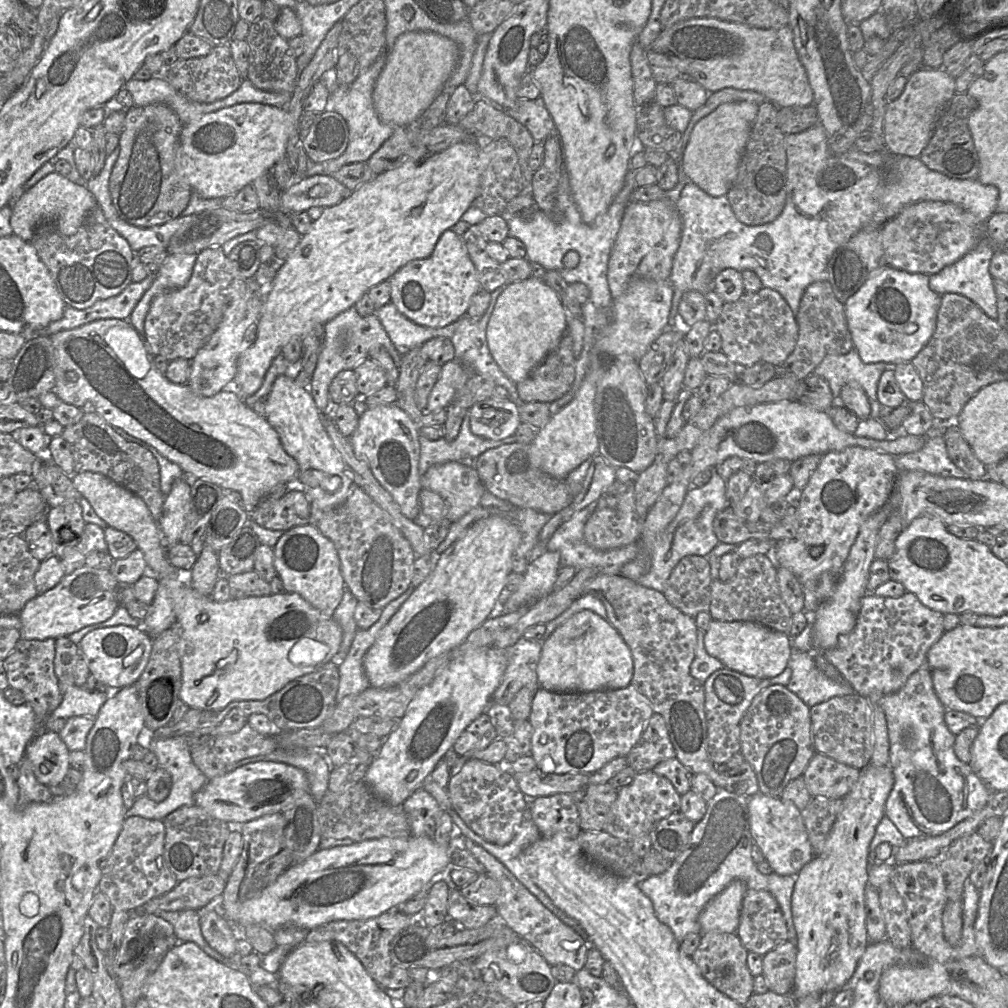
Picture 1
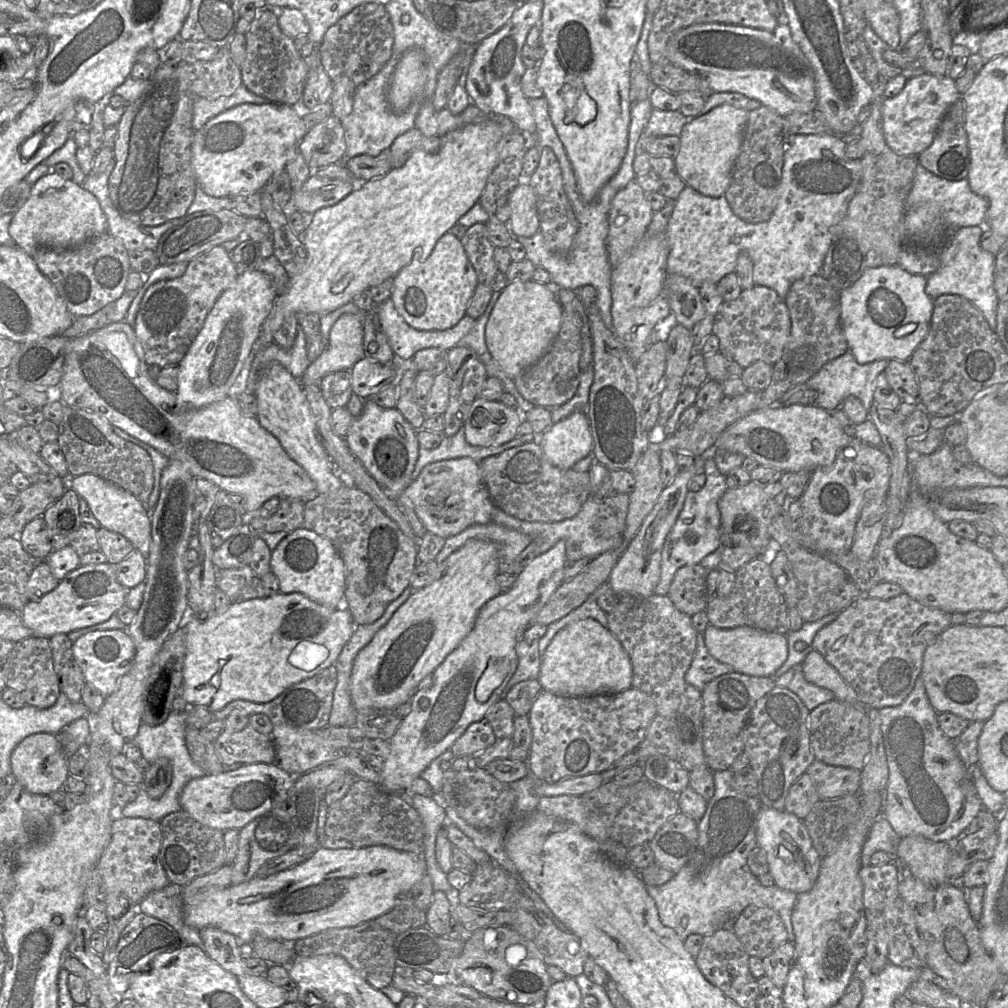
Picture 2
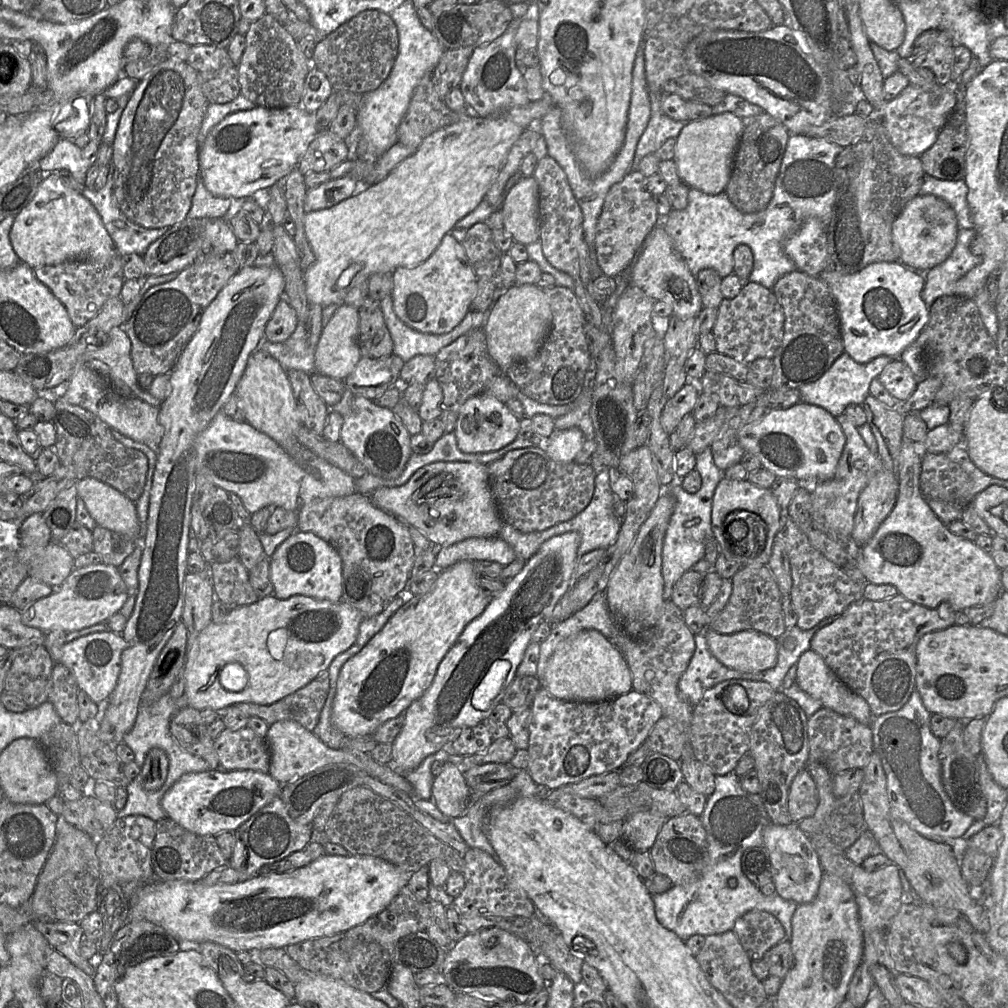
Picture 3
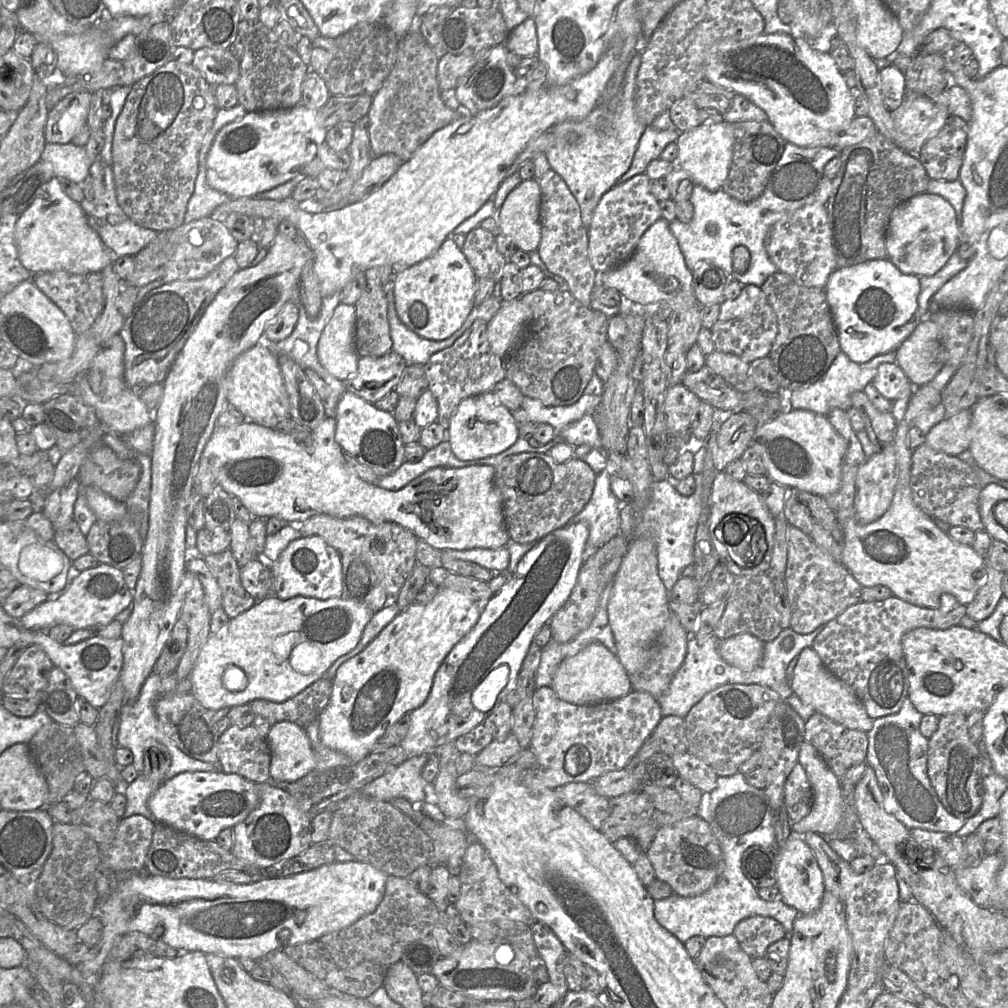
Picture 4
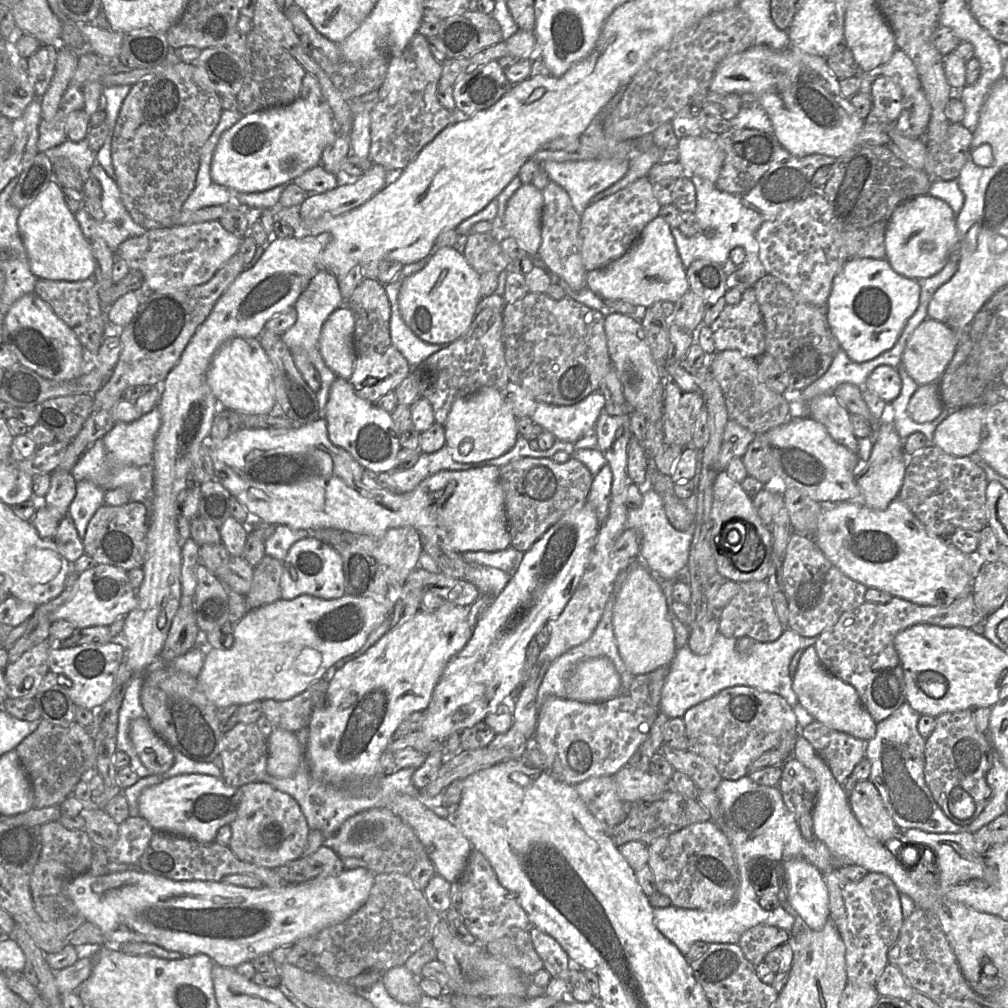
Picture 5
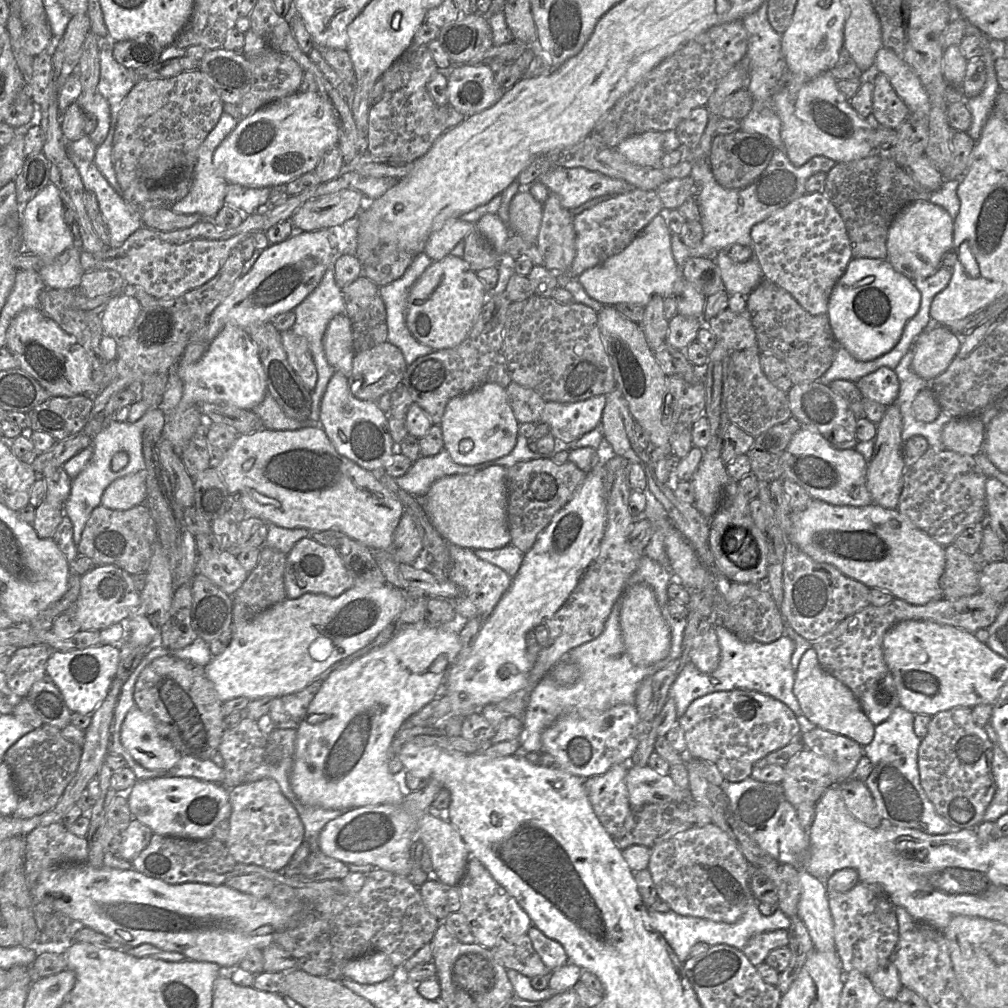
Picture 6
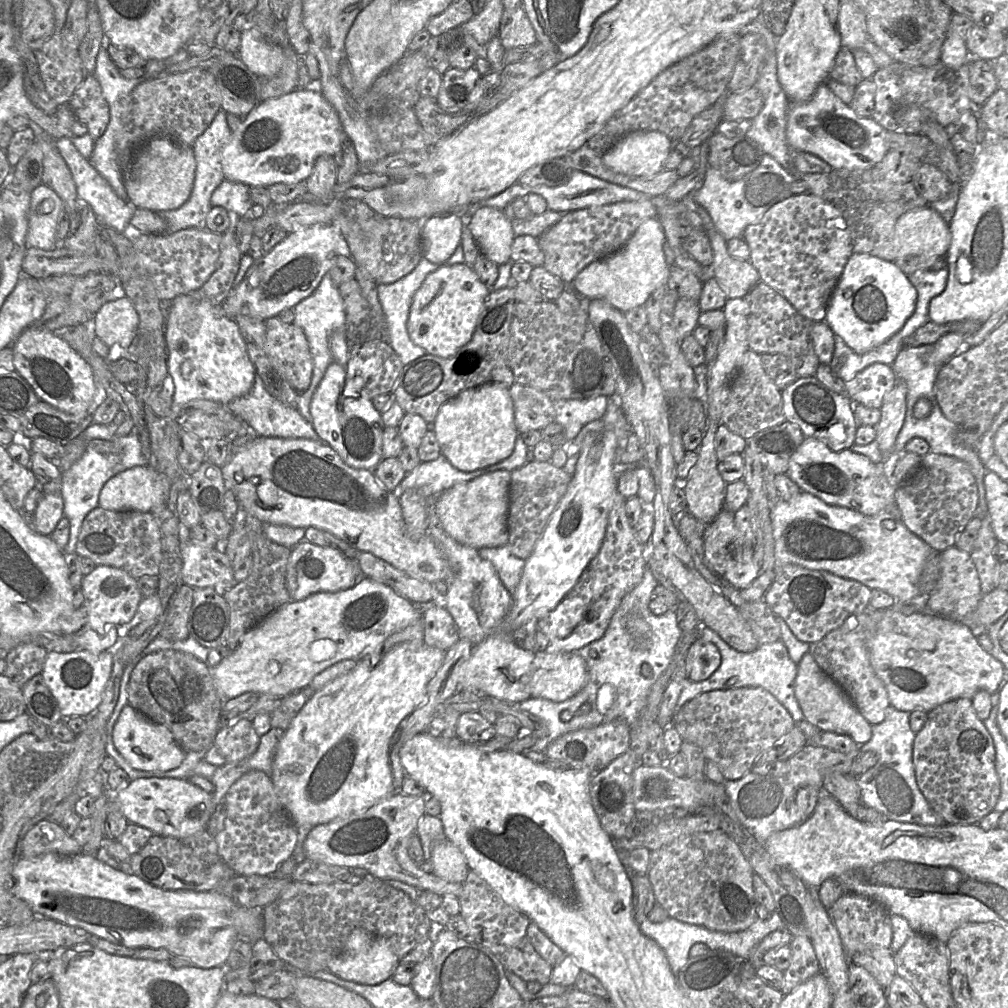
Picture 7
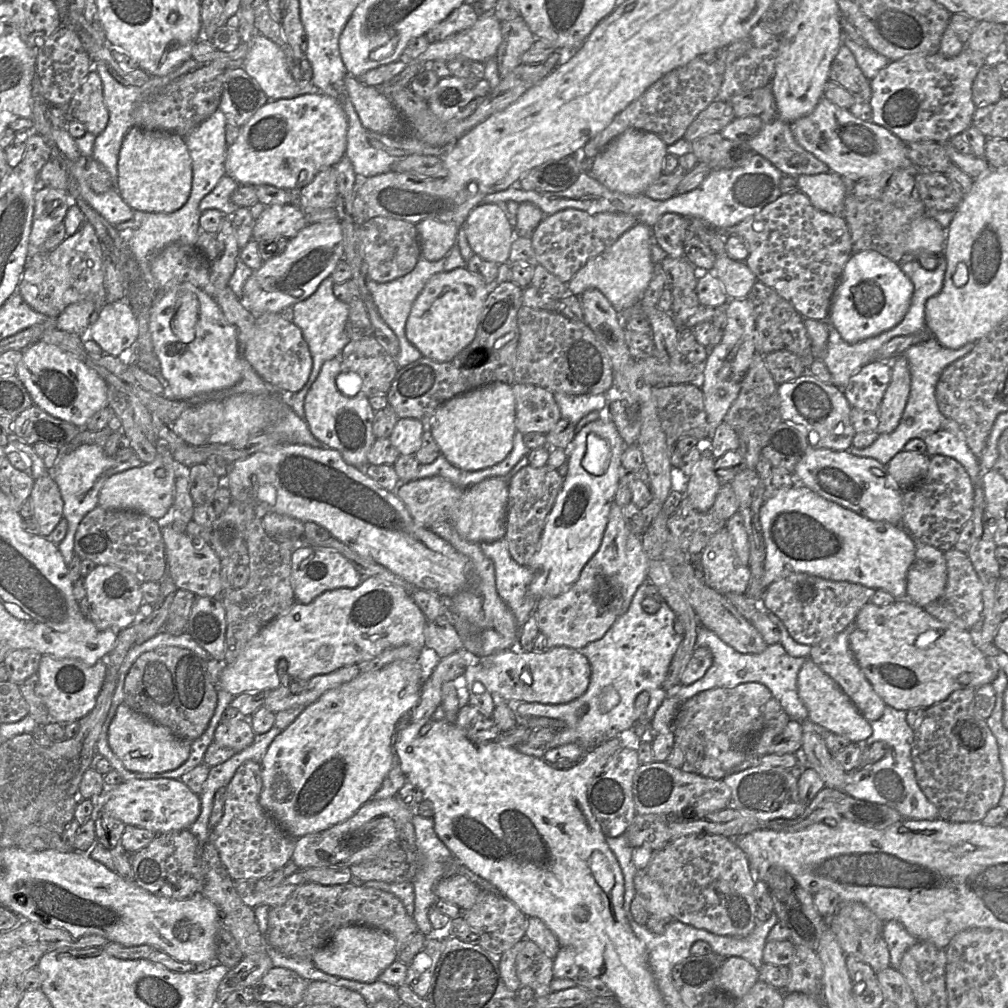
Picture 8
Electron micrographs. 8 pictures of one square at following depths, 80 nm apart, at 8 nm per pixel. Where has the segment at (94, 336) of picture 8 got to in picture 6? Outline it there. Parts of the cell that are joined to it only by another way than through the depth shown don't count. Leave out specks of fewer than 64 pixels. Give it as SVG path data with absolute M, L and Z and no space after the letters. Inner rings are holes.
M132 294L113 297L100 314L104 334L120 338L129 334L141 311L138 299Z

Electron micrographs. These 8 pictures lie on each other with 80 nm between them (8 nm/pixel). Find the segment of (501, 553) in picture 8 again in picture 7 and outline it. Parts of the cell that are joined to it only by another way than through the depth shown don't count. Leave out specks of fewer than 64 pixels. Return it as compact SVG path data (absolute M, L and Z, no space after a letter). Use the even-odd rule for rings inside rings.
M507 544L478 549L479 555L490 561L510 594L513 594L522 575L525 560L514 556Z

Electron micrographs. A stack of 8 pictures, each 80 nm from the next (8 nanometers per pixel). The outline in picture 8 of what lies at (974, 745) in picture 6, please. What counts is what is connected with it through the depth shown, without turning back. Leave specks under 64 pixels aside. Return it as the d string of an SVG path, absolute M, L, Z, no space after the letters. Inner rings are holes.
M976 689L956 690L944 701L926 708L919 727L914 731L911 756L918 785L936 806L939 819L953 823L981 822L990 809L999 805L1004 791L1005 782L997 740L986 721L974 711Z

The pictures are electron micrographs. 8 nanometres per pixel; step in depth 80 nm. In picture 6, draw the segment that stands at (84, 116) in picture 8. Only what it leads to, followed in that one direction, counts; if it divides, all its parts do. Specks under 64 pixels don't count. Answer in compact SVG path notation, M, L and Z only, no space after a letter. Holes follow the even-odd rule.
M82 91L77 102L86 116L94 116L97 120L95 129L88 135L96 146L107 137L110 128L110 106L107 100L98 92Z

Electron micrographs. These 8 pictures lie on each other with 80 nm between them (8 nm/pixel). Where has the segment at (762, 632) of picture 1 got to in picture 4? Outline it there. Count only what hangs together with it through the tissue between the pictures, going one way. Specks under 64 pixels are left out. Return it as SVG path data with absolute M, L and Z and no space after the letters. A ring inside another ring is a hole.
M741 633L721 639L718 651L728 664L744 671L751 671L761 662L765 643L754 635Z

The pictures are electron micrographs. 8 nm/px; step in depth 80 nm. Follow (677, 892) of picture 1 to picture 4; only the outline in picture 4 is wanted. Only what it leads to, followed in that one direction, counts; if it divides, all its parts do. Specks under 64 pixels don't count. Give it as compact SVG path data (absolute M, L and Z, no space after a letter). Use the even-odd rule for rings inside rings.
M737 772L731 776L718 776L716 787L708 794L704 808L700 808L700 816L703 816L710 824L716 837L724 860L724 870L716 882L705 893L696 897L681 897L676 894L668 898L654 900L654 916L656 921L673 934L680 942L685 942L694 936L723 937L733 934L735 926L743 919L750 916L765 916L777 920L784 928L786 937L790 940L793 924L800 913L793 907L783 903L781 899L765 901L758 895L758 890L748 881L742 871L741 859L744 851L751 846L777 849L776 834L773 826L773 816L764 789L758 789L749 785L745 780L745 774Z

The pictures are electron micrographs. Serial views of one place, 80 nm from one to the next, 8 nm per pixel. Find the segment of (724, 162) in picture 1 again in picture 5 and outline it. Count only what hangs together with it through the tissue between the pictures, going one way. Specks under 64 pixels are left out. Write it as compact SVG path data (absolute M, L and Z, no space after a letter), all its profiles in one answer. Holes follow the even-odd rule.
M687 136L677 145L678 160L688 176L697 175L716 183L723 166L725 154L715 136Z

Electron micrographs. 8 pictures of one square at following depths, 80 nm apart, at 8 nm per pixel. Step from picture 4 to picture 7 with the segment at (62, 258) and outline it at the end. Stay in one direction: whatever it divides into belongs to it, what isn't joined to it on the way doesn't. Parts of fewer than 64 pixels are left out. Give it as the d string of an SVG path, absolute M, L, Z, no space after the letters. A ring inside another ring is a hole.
M40 184L30 193L26 236L28 248L53 250L59 246L56 230L62 212L65 212L64 204L49 186Z

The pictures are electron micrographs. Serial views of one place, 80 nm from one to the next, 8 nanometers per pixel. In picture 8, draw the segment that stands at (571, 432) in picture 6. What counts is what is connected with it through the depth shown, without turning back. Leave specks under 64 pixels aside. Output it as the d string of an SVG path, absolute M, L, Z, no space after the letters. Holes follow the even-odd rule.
M553 393L554 400L558 405L561 418L568 420L572 424L577 424L584 416L592 411L603 411L605 417L605 409L609 401L608 395L567 395L565 393Z

